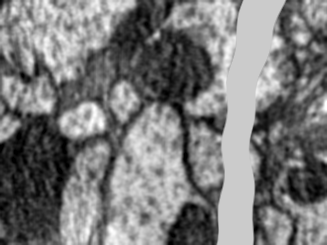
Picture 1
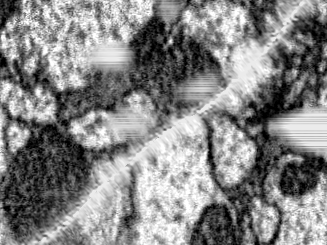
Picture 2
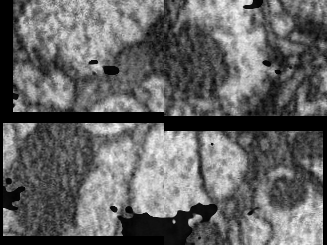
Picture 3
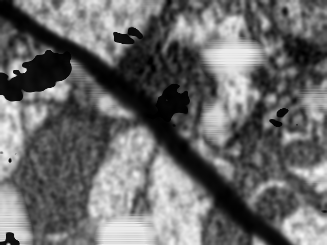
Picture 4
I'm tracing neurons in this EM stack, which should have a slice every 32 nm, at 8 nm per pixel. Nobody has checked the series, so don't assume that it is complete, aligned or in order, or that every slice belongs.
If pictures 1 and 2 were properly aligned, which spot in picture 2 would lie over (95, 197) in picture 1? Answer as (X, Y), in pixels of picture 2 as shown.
(122, 195)

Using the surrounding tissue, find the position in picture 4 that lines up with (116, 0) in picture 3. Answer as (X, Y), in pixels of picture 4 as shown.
(92, 24)

